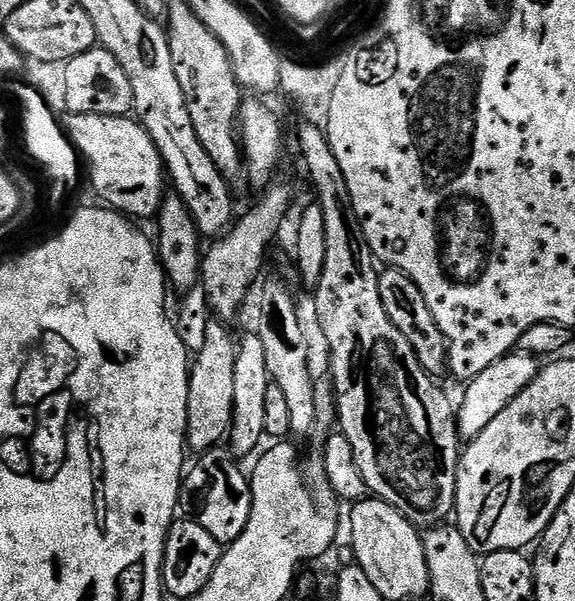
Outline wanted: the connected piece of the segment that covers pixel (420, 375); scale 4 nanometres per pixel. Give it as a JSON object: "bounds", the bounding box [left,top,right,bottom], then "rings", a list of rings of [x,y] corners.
{"bounds":[298,121,462,528],"rings":[[[303,121],[298,128],[298,146],[316,192],[315,201],[322,208],[322,217],[326,220],[326,268],[322,268],[322,280],[314,287],[314,294],[316,322],[324,333],[328,358],[332,361],[330,385],[334,391],[334,414],[340,417],[339,433],[350,440],[358,472],[362,472],[362,480],[366,480],[375,497],[398,508],[398,512],[402,512],[402,516],[417,528],[447,523],[454,514],[456,469],[460,466],[462,453],[462,439],[456,431],[457,407],[436,383],[439,381],[418,364],[410,340],[390,324],[390,316],[386,316],[386,308],[382,308],[382,296],[378,296],[378,262],[352,213],[350,188],[346,188],[342,168],[329,148],[327,133],[319,125]]]}

